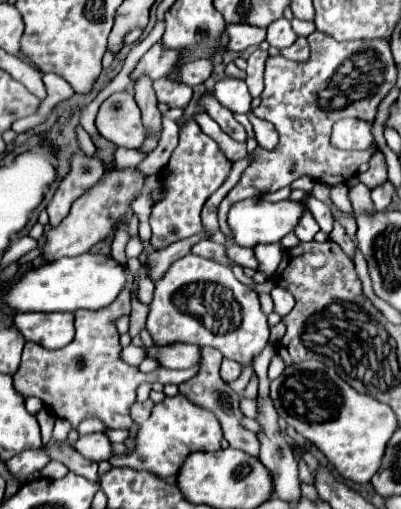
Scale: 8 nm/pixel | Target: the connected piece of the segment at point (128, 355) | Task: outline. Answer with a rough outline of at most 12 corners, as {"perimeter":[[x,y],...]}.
{"perimeter":[[127,345],[121,359],[139,365],[145,359],[145,349]]}

